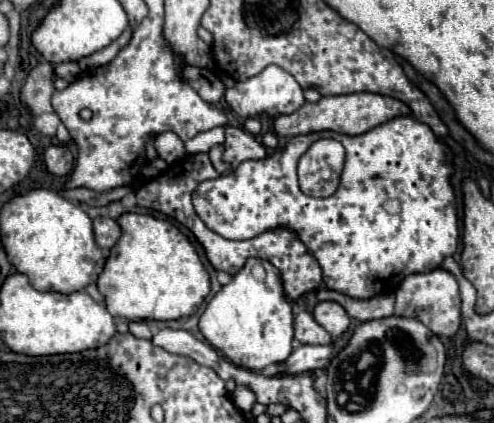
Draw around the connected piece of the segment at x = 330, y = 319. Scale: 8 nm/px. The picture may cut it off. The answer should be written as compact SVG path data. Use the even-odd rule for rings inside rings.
M319 302L315 306L315 320L319 320L319 324L323 324L323 328L327 328L333 338L339 338L351 322L345 308L337 302Z

